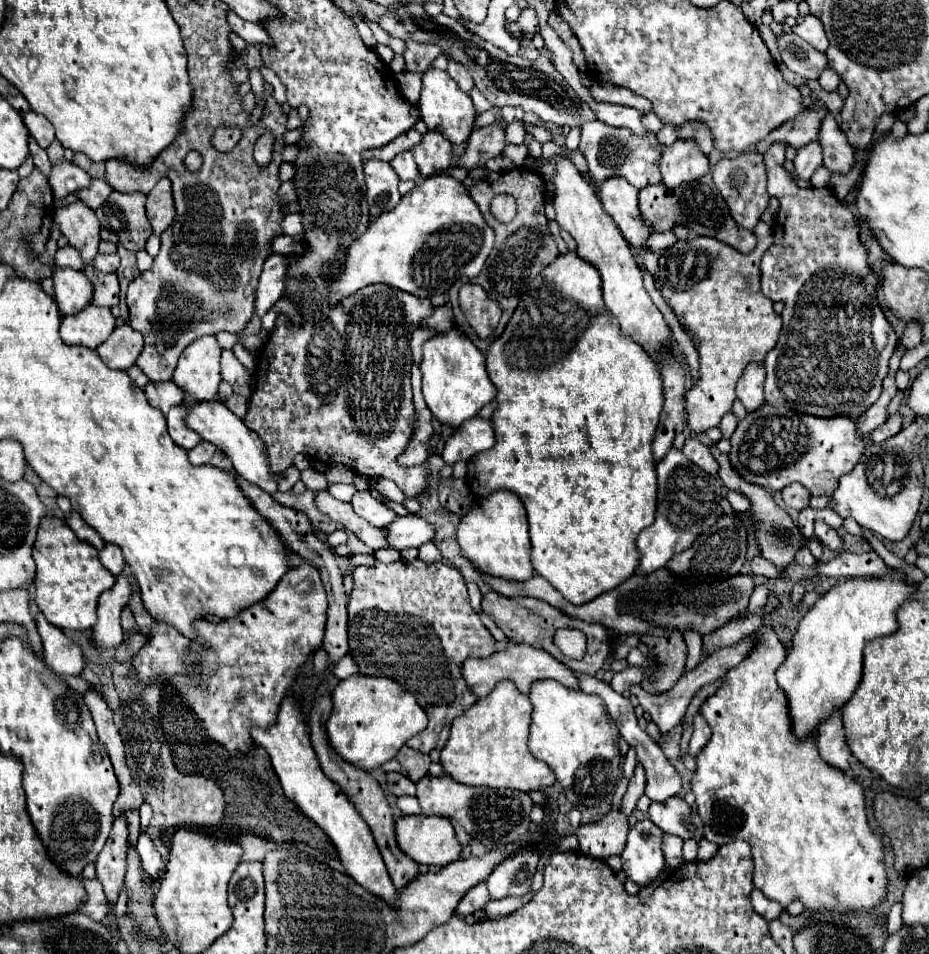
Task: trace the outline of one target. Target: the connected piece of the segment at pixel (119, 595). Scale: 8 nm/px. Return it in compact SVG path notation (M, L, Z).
M119 574L117 582L111 590L103 592L97 606L99 622L95 624L93 640L95 648L115 648L123 642L123 628L121 628L121 610L127 606L131 598L131 584L127 574Z

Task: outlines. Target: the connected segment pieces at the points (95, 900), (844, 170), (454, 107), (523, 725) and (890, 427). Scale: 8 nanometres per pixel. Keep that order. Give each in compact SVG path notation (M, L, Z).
M83 878L83 886L87 890L89 900L81 906L81 912L85 916L93 918L95 922L105 920L105 916L109 914L109 900L105 898L105 892L103 892L101 882L97 882L97 878L93 878L93 880L85 880Z
M831 112L825 114L825 120L819 132L819 142L823 146L823 158L825 158L823 166L831 174L849 174L855 164L853 148L845 140L845 134L841 132Z
M435 68L427 70L423 76L419 108L421 108L421 120L427 124L427 128L441 132L451 144L467 144L469 134L473 132L475 120L479 116L469 94L465 94L447 72L435 70Z
M503 680L497 684L497 688L485 696L479 698L463 716L459 716L453 726L451 726L451 738L447 746L441 750L441 764L445 774L449 774L453 780L467 784L467 786L489 786L489 788L511 788L511 790L521 790L521 792L531 792L531 790L545 790L555 784L555 774L553 770L533 758L529 752L529 722L531 722L531 712L533 706L529 702L529 696L521 694L513 682Z
M897 412L897 414L891 414L889 420L887 420L883 426L879 426L877 430L873 430L871 442L877 444L877 442L883 442L883 440L899 434L899 432L901 432L901 422L903 422L903 416L901 416L899 412Z

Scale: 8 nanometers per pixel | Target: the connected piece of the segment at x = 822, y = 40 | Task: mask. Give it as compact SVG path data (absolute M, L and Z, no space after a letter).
M805 16L801 24L797 24L793 28L793 32L797 36L801 36L803 40L807 40L811 46L815 46L819 52L825 52L829 48L829 40L825 36L825 30L821 26L821 22L815 18L815 16Z

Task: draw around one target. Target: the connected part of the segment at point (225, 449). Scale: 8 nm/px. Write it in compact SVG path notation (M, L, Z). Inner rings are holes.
M219 400L213 402L191 402L189 406L185 406L189 416L187 416L187 426L193 428L205 442L215 444L223 454L229 456L229 460L233 462L233 470L247 482L259 486L261 490L265 490L267 494L275 494L277 492L277 478L273 478L271 470L269 470L269 458L267 458L267 448L263 444L263 440L249 430L241 418L237 418L225 404L221 404Z

